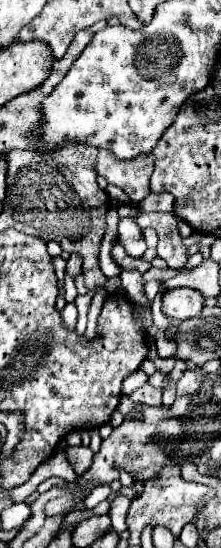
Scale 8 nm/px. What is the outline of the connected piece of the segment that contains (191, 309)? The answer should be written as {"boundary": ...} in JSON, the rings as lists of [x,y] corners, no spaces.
{"boundary":[[[172,288],[162,296],[162,312],[168,318],[188,320],[192,316],[200,316],[204,302],[204,294],[194,288]]]}

